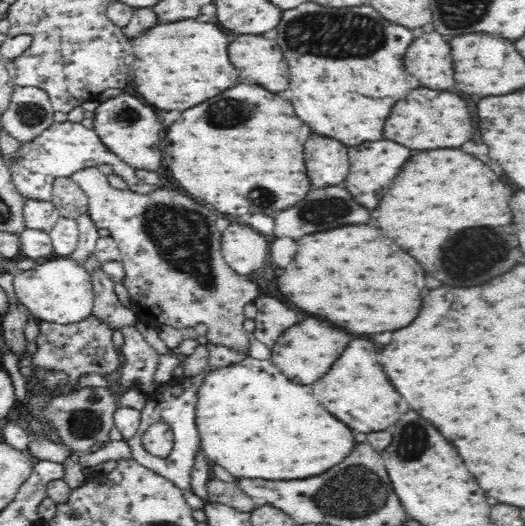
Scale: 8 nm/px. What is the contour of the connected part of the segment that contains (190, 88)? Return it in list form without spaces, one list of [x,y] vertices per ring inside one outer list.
[[[178,20],[156,24],[134,38],[136,60],[130,66],[138,92],[160,110],[184,110],[234,86],[236,70],[228,58],[228,36],[210,22]]]

